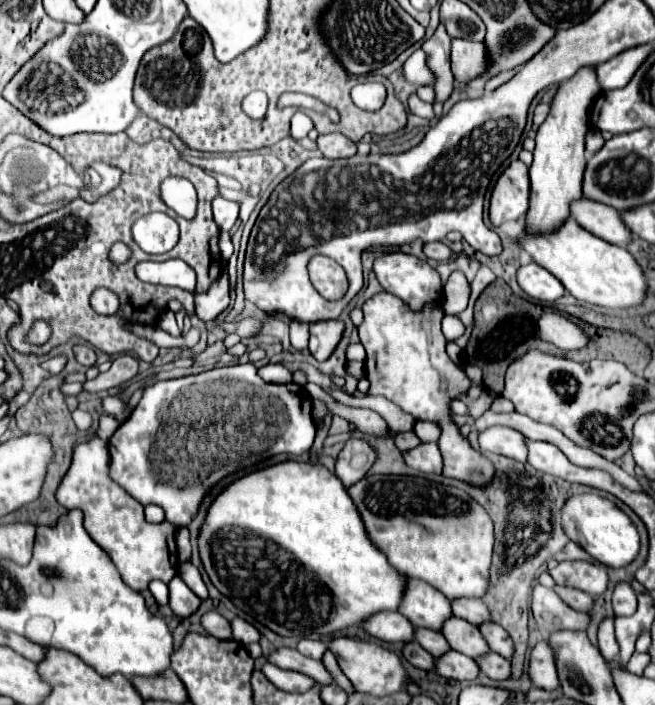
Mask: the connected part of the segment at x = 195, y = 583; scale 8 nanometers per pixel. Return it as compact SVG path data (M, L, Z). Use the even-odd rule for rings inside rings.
M183 561L183 563L179 563L179 577L187 583L187 587L197 595L197 597L201 597L201 599L207 599L207 587L205 587L205 583L203 583L203 579L201 579L201 573L199 573L199 569L191 563L191 561Z

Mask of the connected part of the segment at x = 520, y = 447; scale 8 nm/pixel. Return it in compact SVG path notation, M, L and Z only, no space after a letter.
M489 427L479 433L481 453L497 453L525 463L523 435L509 427Z

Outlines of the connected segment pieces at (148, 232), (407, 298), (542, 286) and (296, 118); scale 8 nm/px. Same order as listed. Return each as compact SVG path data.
M147 213L131 227L133 241L149 255L171 251L179 241L179 227L175 219L165 213Z
M387 253L375 259L373 263L373 271L377 275L377 281L381 283L381 287L387 293L393 293L397 297L401 297L405 303L409 303L415 311L421 309L425 303L429 301L439 301L441 299L441 281L439 281L439 273L427 265L425 261L407 255L407 253Z
M529 263L517 271L517 281L521 289L539 301L553 303L565 295L565 287L543 267L537 263Z
M295 113L291 119L291 137L293 139L303 139L307 133L313 129L313 121L305 113Z

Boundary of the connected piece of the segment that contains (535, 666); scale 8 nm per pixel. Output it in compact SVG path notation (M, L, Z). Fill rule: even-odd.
M549 641L537 643L531 651L531 663L529 663L529 677L533 685L543 689L557 689L557 665L555 665L555 651L551 649Z

